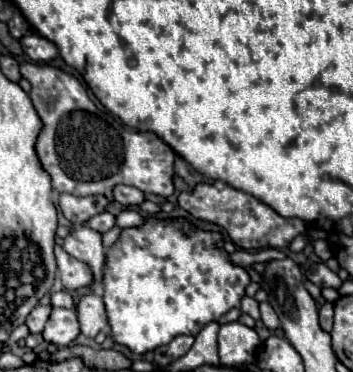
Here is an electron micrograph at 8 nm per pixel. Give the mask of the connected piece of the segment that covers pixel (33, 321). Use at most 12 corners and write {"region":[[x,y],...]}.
{"region":[[50,304],[36,306],[26,324],[30,332],[42,332],[50,318]]}

